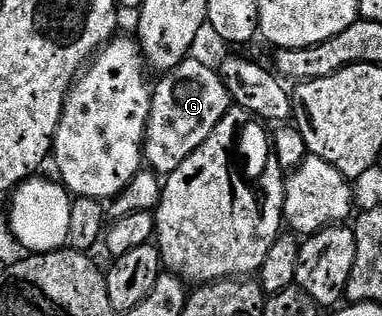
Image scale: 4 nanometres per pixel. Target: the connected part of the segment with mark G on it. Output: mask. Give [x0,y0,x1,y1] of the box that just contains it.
[143,57,231,177]

